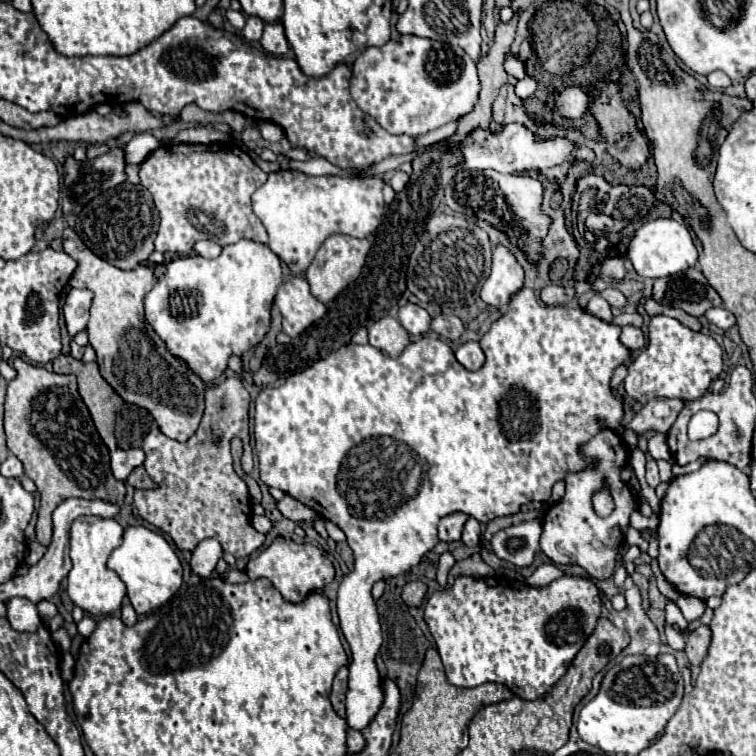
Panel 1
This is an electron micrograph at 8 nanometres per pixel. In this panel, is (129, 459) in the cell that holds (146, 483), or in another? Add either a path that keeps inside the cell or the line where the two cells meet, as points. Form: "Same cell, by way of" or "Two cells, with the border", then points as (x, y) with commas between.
Two cells, with the border (126, 481), (127, 477), (131, 474), (131, 471), (135, 469), (135, 467), (143, 466)

